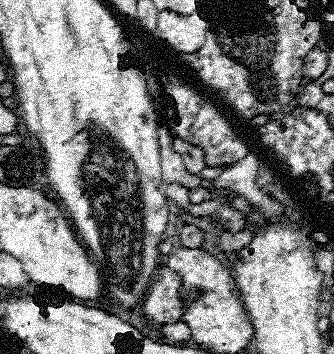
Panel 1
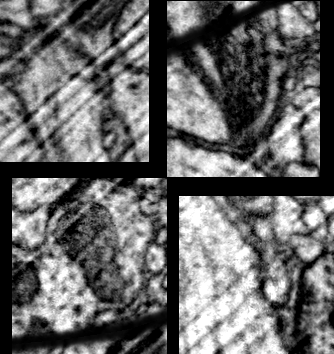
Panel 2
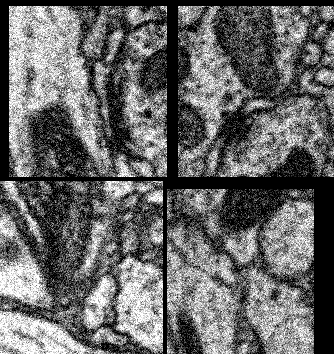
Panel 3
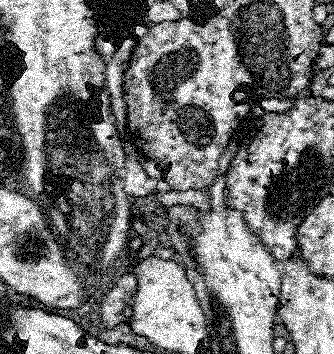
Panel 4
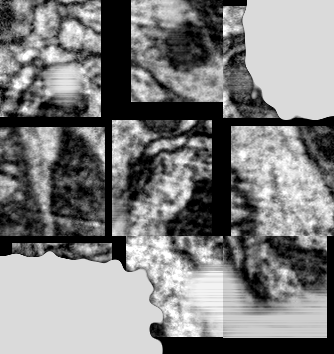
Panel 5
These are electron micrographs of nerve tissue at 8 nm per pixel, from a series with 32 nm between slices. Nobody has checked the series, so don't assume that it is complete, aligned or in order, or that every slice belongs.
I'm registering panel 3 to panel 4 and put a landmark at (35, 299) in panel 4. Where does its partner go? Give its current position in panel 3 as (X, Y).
(14, 302)

